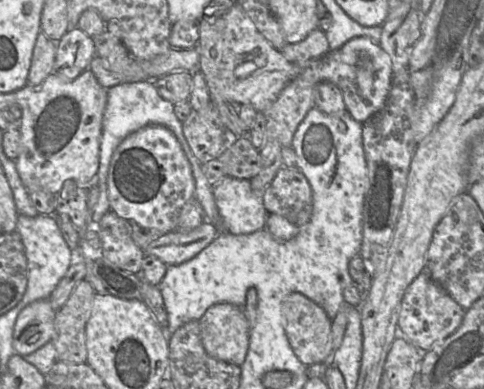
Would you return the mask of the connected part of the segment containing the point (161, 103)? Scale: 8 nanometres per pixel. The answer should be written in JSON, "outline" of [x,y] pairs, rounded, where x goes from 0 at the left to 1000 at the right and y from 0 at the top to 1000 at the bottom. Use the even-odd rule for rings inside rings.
{"outline":[[[314,208],[252,213],[221,229],[221,265],[211,311],[207,416],[198,473],[207,486],[207,499],[190,542],[190,563],[196,571],[205,571],[213,553],[229,540],[223,512],[221,458],[236,388],[260,352],[306,321],[339,324],[362,347],[378,383],[380,373],[388,373],[376,337],[376,314],[360,290],[360,267],[331,247]]]}

